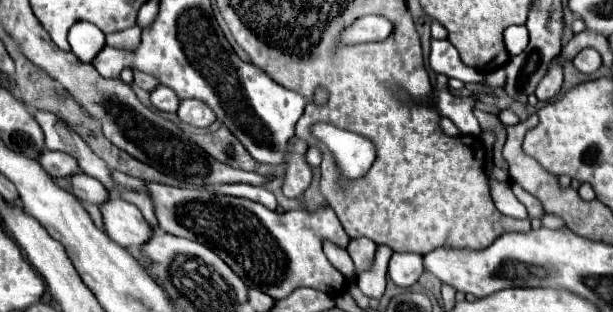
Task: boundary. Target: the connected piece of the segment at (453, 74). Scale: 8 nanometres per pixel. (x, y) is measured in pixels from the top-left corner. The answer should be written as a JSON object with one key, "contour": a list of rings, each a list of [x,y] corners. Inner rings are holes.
{"contour":[[[433,40],[431,42],[431,56],[429,66],[435,74],[444,74],[449,78],[455,78],[464,83],[482,83],[485,76],[474,68],[467,68],[459,52],[447,42],[447,40]]]}

